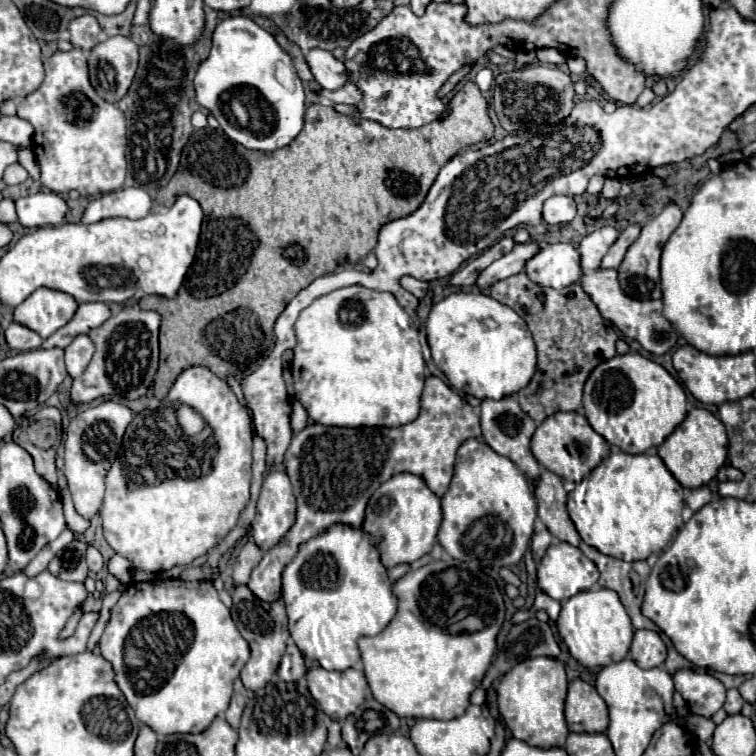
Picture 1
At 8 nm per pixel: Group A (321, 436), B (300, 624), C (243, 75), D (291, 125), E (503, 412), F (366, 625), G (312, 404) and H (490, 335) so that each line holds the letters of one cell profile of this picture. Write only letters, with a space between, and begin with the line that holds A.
A
B F
C D
E
G
H

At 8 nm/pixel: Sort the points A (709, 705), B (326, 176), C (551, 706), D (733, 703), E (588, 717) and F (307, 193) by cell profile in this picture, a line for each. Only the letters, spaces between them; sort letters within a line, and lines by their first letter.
A
B F
C
D
E

